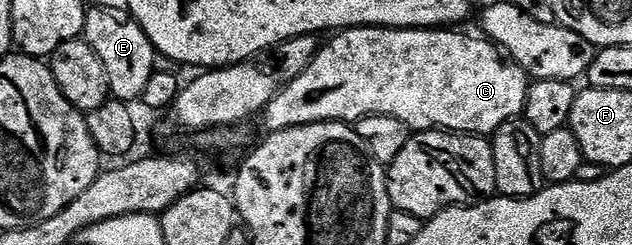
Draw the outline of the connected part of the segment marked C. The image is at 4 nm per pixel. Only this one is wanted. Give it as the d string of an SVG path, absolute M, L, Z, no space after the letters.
M348 28L331 35L330 41L319 47L314 60L284 91L276 94L272 102L268 102L264 109L267 129L279 132L285 128L294 128L298 124L325 124L327 122L357 122L365 116L391 116L404 122L407 128L414 132L429 132L431 130L445 130L455 134L492 134L505 120L519 119L526 111L526 99L530 93L531 77L520 65L507 62L504 53L497 44L489 39L477 40L474 36L465 36L462 30L431 30L429 28Z

